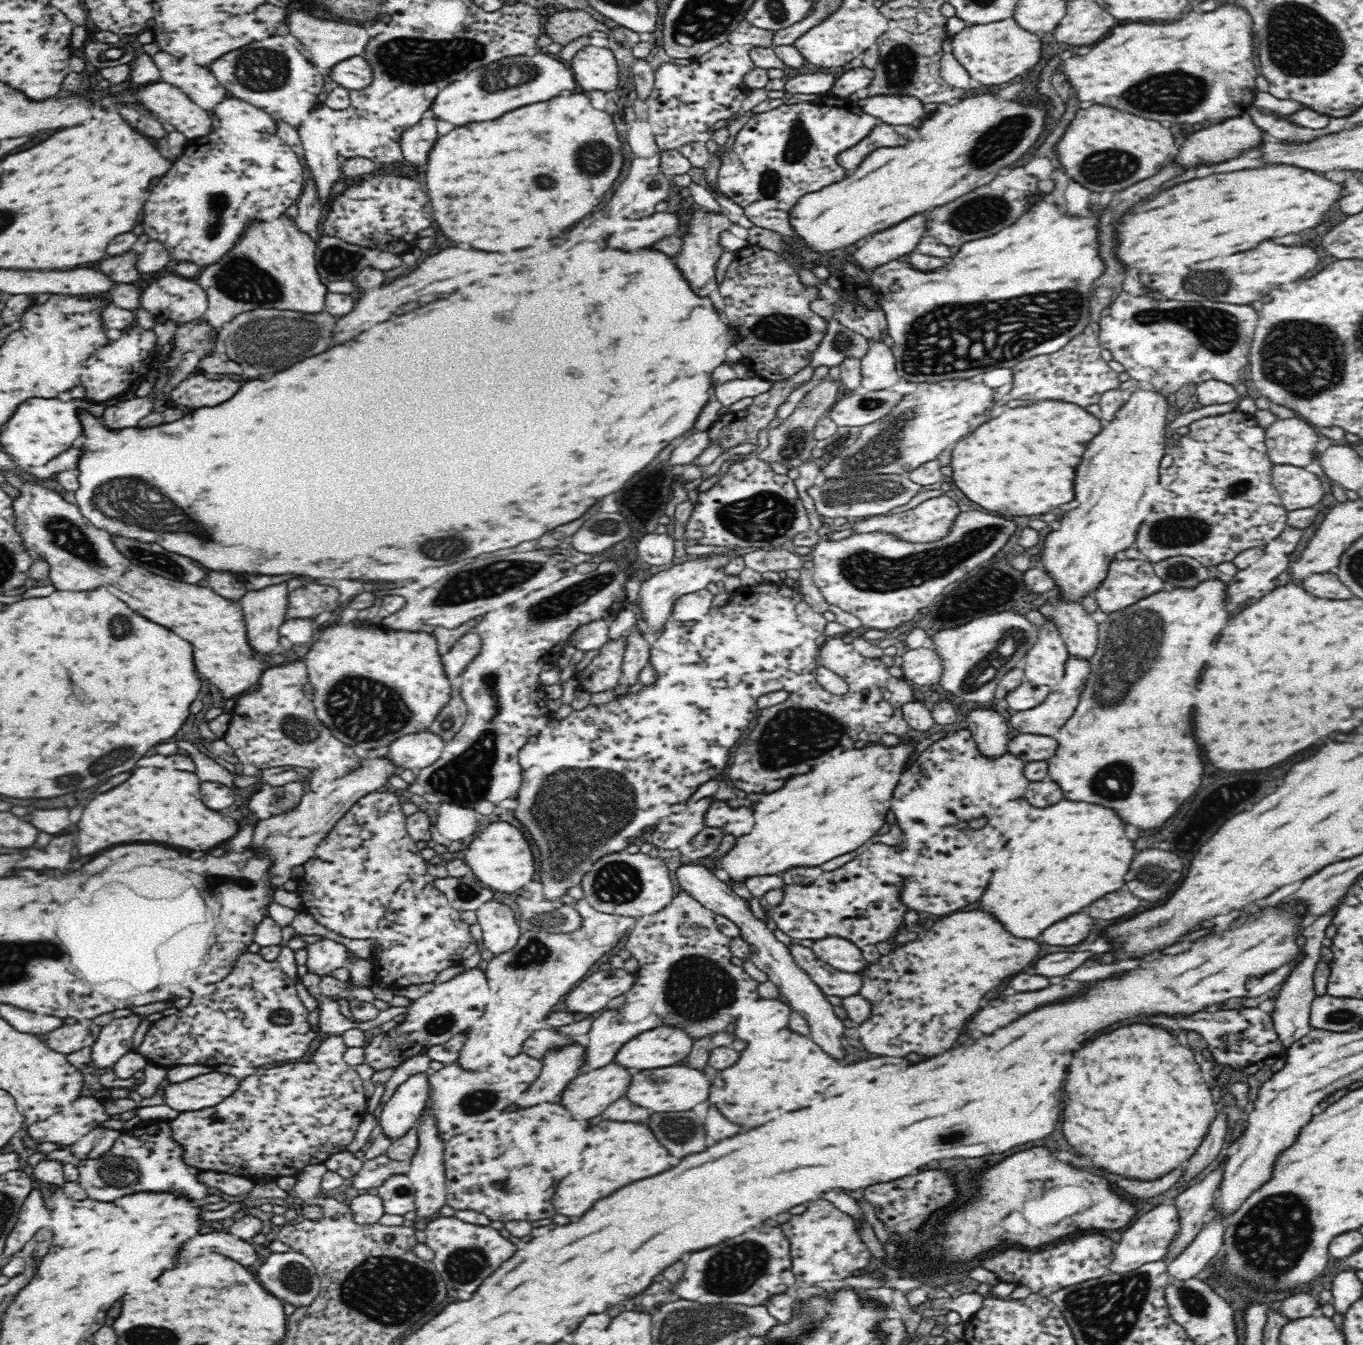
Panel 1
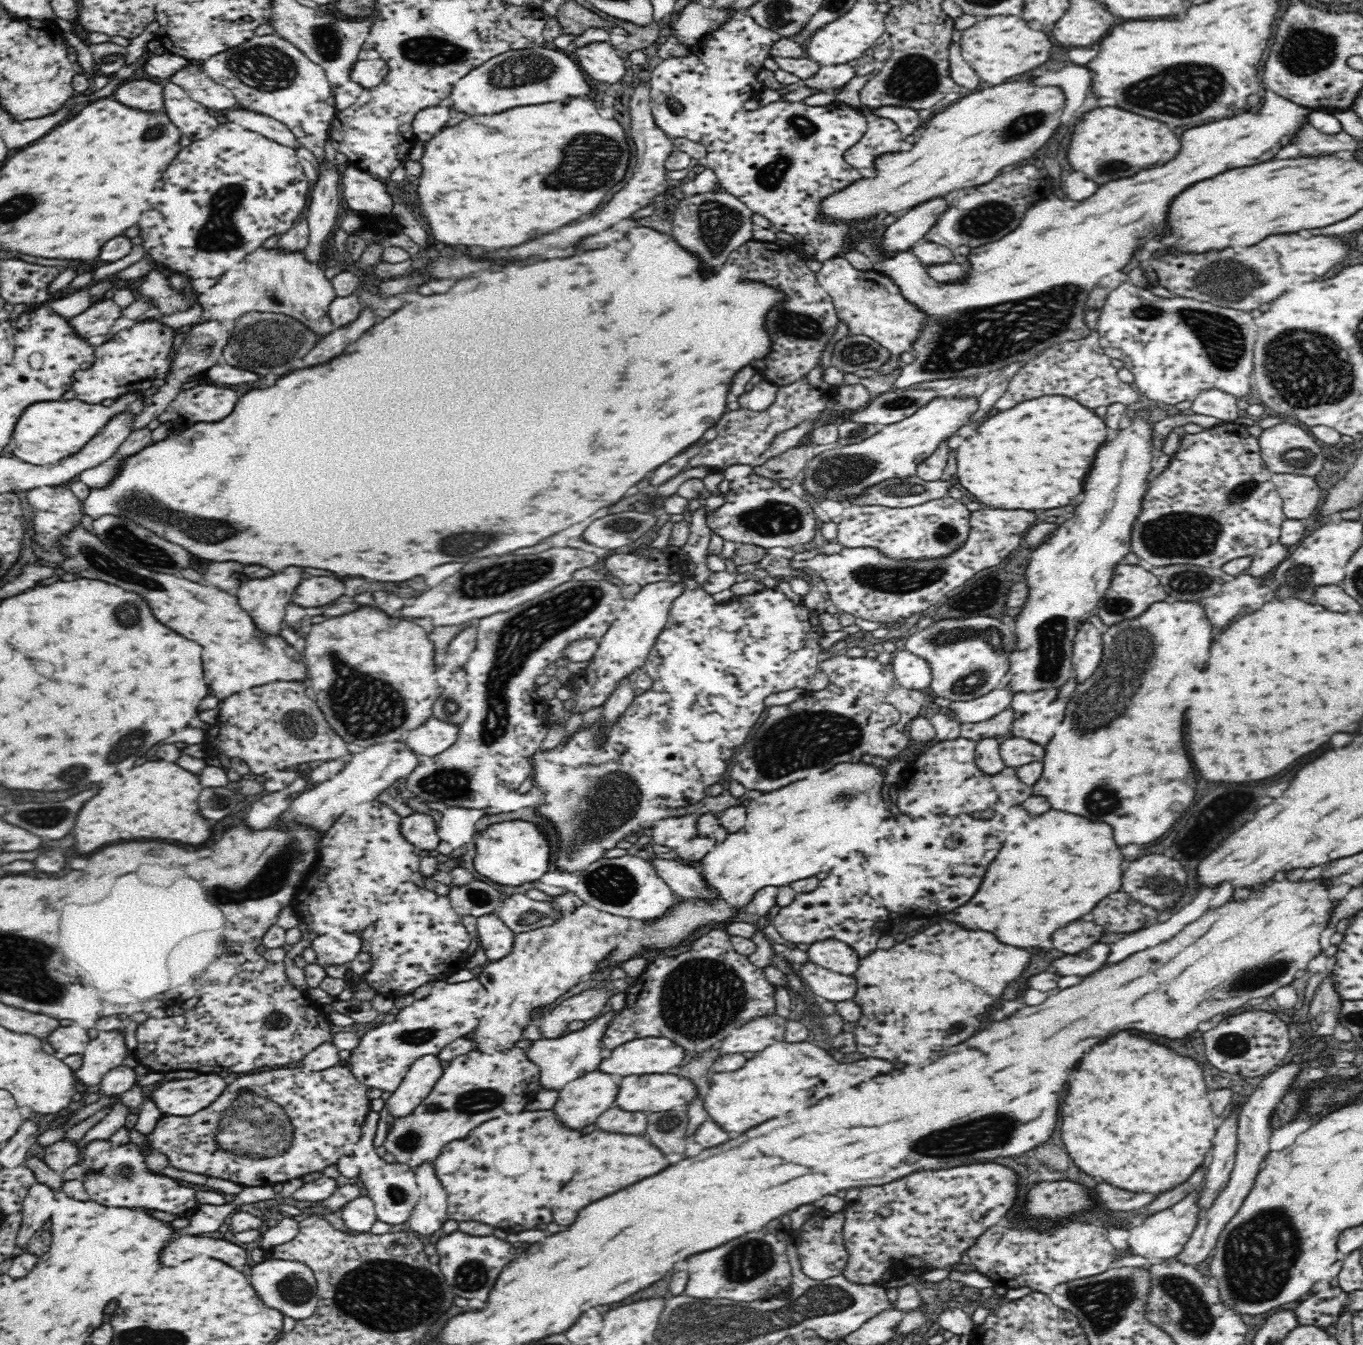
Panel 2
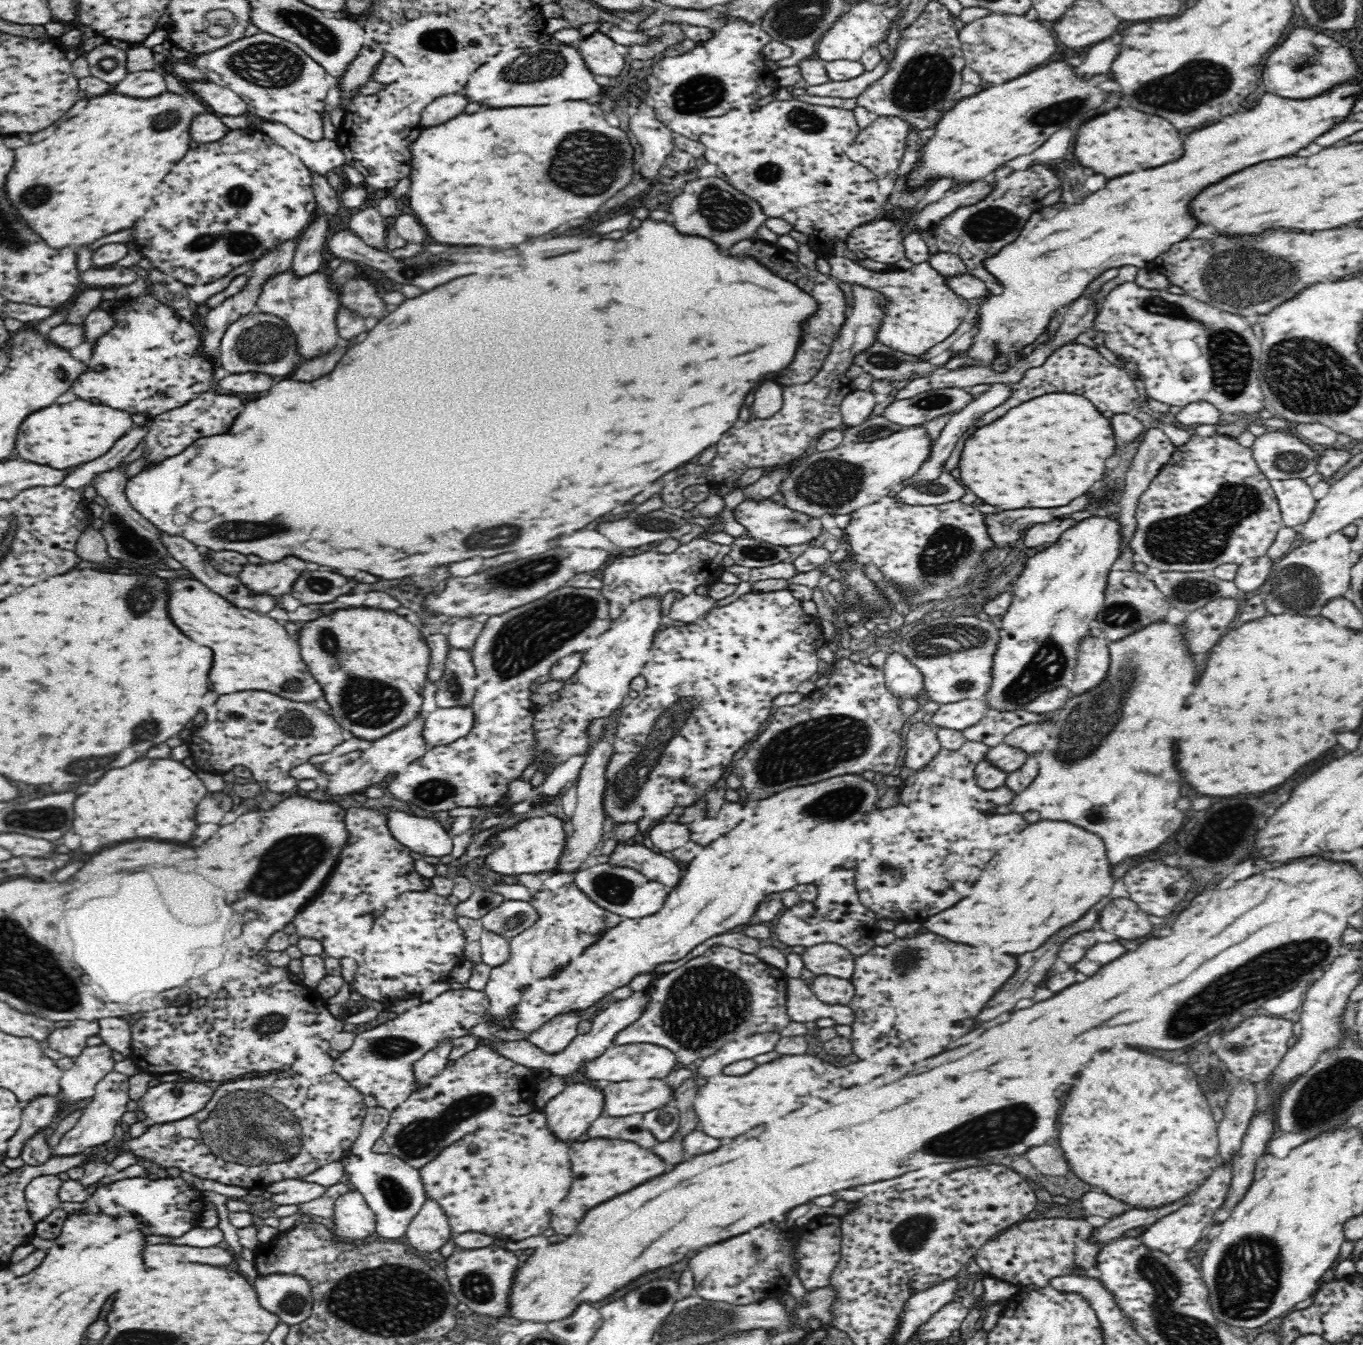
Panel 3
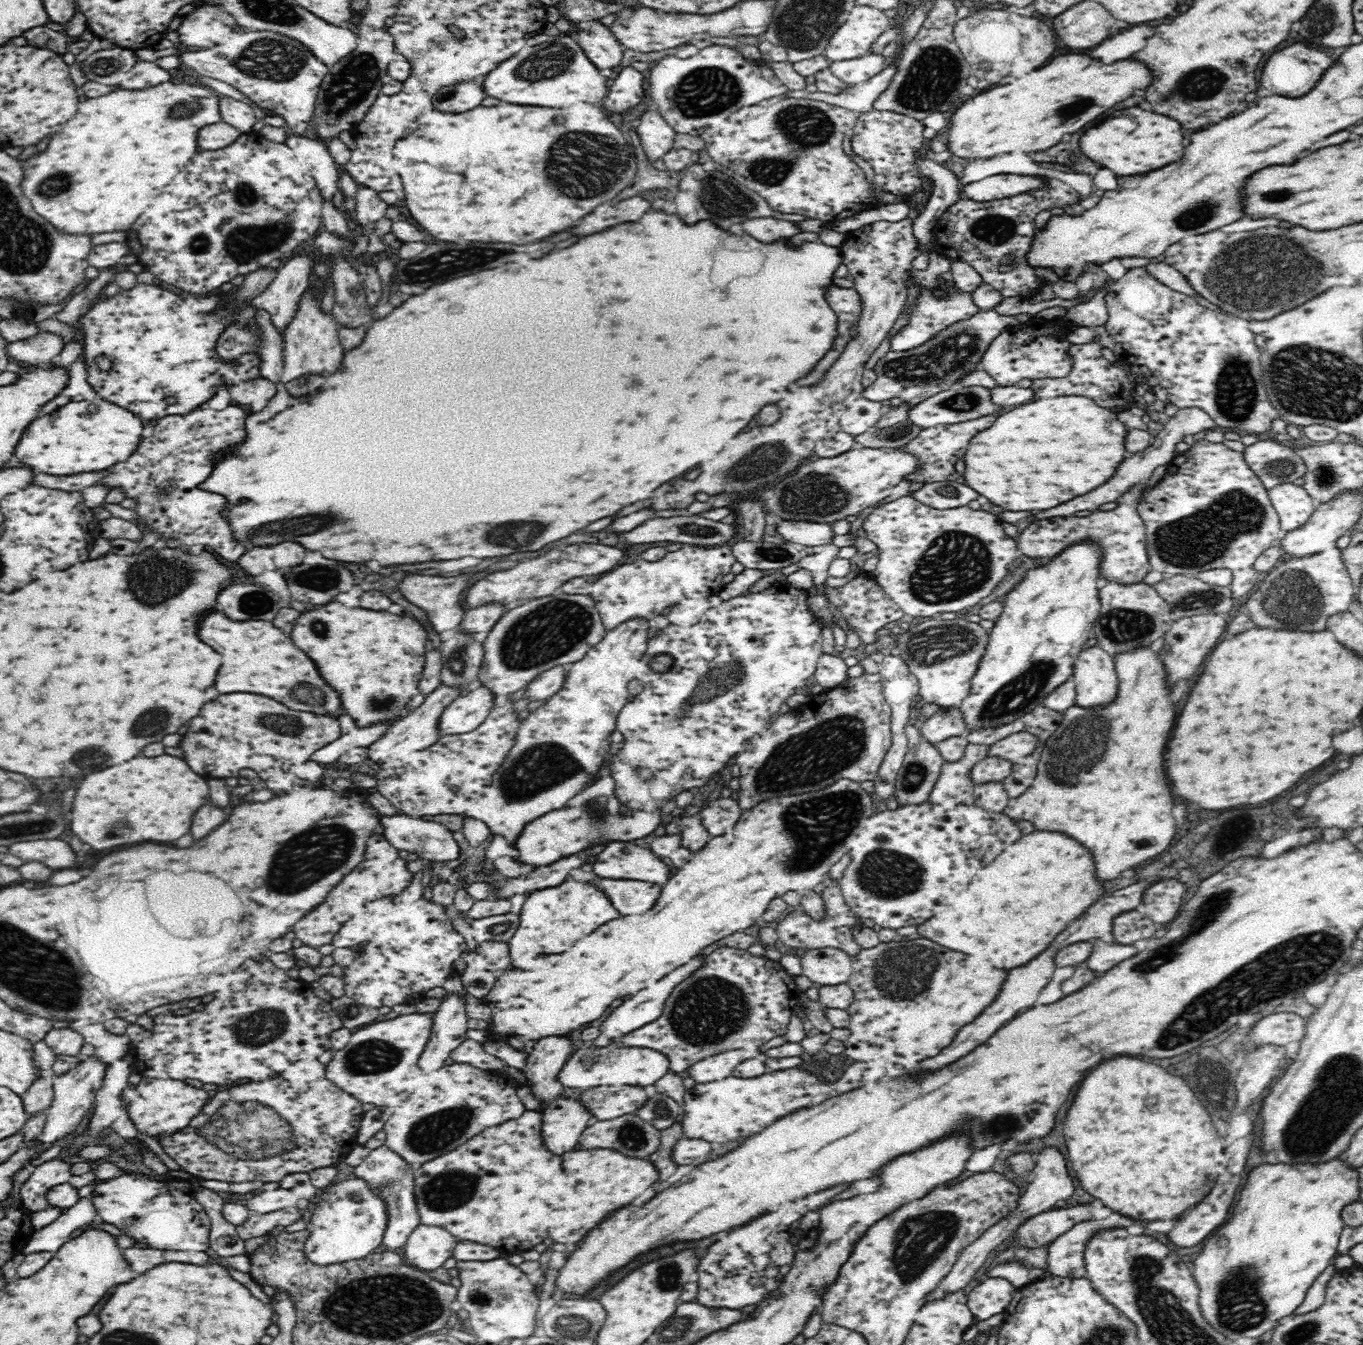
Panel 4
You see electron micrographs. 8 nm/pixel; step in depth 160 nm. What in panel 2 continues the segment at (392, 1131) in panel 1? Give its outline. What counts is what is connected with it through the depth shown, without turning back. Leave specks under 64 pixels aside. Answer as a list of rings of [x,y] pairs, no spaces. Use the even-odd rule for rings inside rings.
[[[424,1055],[408,1069],[398,1089],[387,1100],[388,1113],[395,1120],[413,1114],[414,1109],[429,1096],[442,1074],[440,1061],[437,1055]]]

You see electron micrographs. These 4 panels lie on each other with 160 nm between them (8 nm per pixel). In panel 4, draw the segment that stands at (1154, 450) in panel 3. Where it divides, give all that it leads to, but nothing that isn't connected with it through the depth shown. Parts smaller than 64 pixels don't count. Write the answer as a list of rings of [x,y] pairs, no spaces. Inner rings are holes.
[[[1147,483],[1130,486],[1128,492],[1124,492],[1115,502],[1120,508],[1114,508],[1112,512],[1092,512],[1086,518],[1048,518],[1048,520],[1036,520],[1032,522],[1020,536],[1018,536],[1018,548],[1022,554],[1030,558],[1046,558],[1052,560],[1056,554],[1074,542],[1093,540],[1099,542],[1103,550],[1101,562],[1101,578],[1110,582],[1130,584],[1142,582],[1146,572],[1150,572],[1148,553],[1146,553],[1146,527],[1137,511],[1137,505],[1146,492]]]

